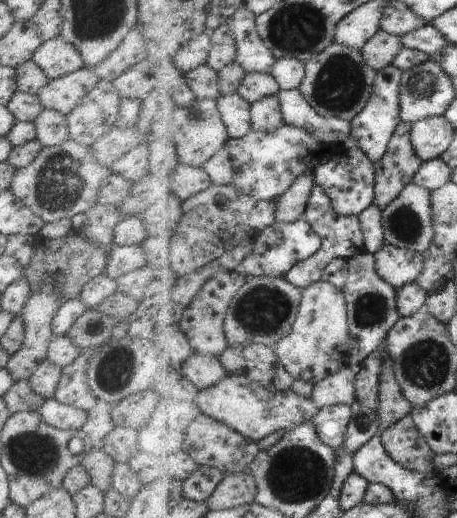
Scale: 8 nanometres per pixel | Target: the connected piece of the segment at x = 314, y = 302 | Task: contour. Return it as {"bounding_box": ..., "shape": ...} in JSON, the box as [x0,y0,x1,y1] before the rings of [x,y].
{"bounding_box":[276,280,351,384],"shape":[[[325,280],[302,289],[299,313],[292,334],[284,338],[276,349],[278,359],[292,374],[293,379],[318,384],[328,376],[349,367],[347,347],[351,329],[344,289],[340,290]]]}

